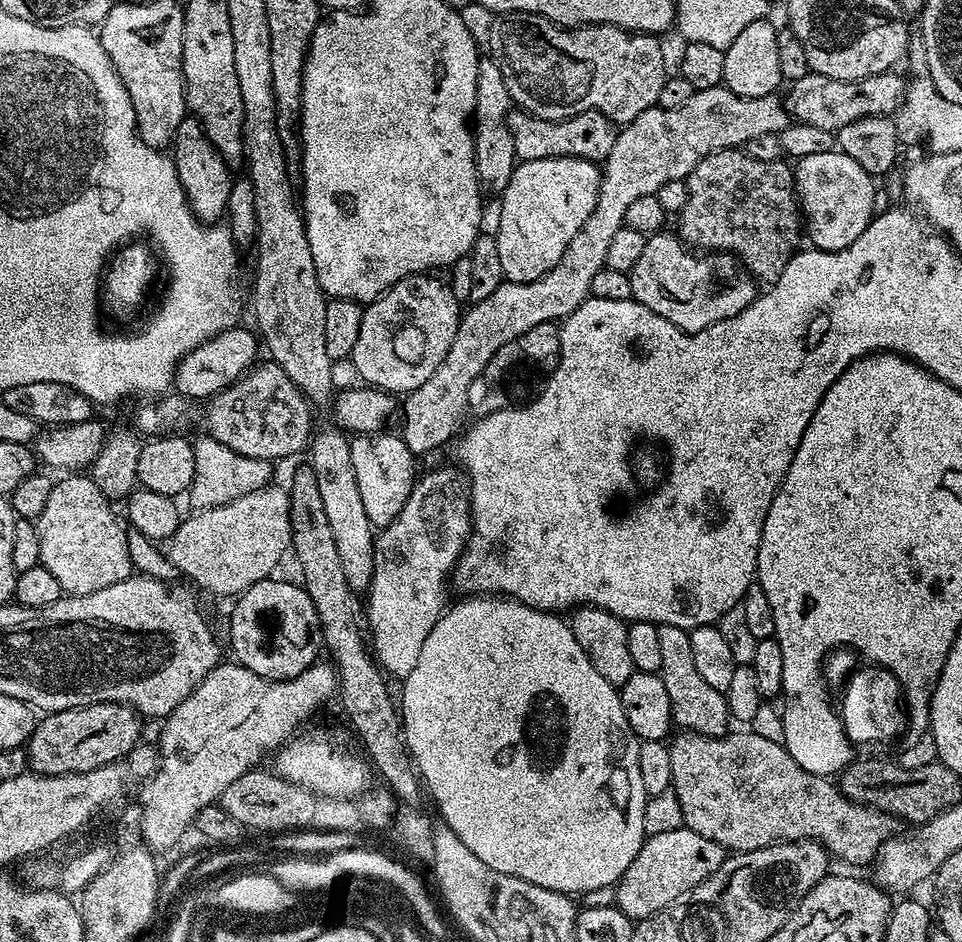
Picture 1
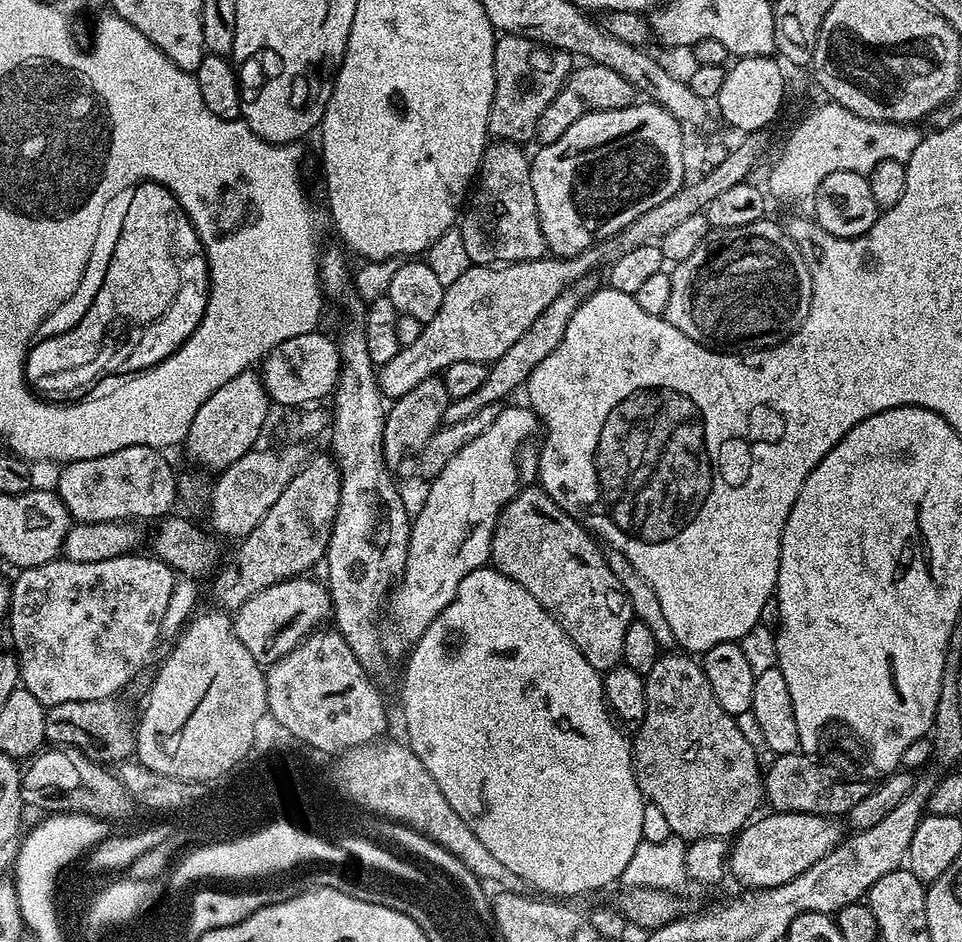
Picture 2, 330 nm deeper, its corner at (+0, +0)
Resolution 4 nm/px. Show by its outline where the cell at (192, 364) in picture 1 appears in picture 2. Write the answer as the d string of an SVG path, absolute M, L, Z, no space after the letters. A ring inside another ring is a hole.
M317 330L298 334L298 338L282 342L264 357L262 379L273 405L299 409L301 406L315 405L315 400L320 400L323 396L331 397L335 393L340 377L340 352L336 349L336 340L323 336L322 332Z

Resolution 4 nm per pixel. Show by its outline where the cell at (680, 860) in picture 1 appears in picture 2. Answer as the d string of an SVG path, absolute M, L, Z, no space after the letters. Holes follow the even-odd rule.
M772 812L767 815L761 815L755 822L740 829L738 839L735 841L737 844L731 845L730 855L727 857L727 867L744 883L745 889L773 888L798 878L798 874L802 874L802 870L808 870L842 840L840 828L836 825L839 823L827 816L811 816L801 812Z

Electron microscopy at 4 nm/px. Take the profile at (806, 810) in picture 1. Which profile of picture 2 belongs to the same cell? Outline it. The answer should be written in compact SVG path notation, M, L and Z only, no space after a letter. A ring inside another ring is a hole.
M680 650L662 654L654 662L654 670L644 677L644 685L646 714L635 729L634 767L645 801L662 810L672 834L685 842L735 837L761 811L760 804L762 808L765 803L762 764L760 768L756 761L758 749L742 738L736 717L718 706L718 698L714 698L714 690L710 690L710 682L706 682L704 665L699 659Z

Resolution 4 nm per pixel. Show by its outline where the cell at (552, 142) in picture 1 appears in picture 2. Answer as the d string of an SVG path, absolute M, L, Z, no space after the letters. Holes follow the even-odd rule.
M591 62L583 65L585 68L577 67L568 73L568 81L554 94L554 102L542 110L542 118L538 118L536 123L536 135L534 137L537 145L543 146L550 142L558 142L578 118L586 118L586 114L591 112L601 112L602 110L622 110L626 106L637 103L638 93L636 88L622 74L610 70L601 64Z

